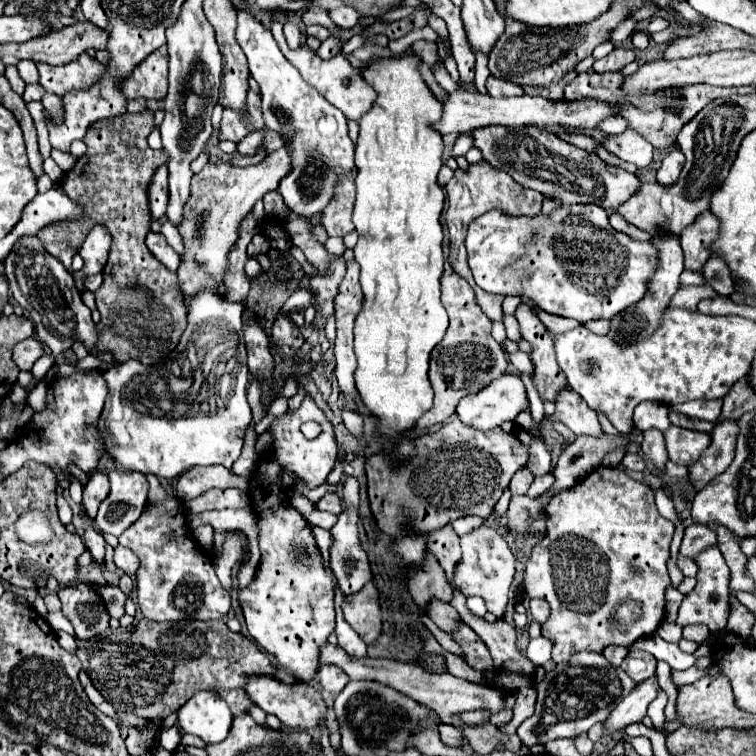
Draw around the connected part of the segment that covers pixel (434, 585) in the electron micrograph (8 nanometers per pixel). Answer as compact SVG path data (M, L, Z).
M432 553L426 555L426 563L420 571L412 573L412 579L408 583L410 595L420 611L428 611L428 603L432 599L438 599L442 603L450 603L452 599L452 587L446 581L446 575L442 567L438 565L436 557Z

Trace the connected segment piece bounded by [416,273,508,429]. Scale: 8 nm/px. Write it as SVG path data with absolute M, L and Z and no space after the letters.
M456 273L442 277L442 305L448 311L450 327L444 335L444 341L434 347L430 357L430 383L434 387L434 405L426 415L422 415L416 425L418 429L444 423L450 415L454 415L456 405L462 397L484 389L490 381L504 375L508 367L508 359L502 345L496 343L490 335L492 321L478 307L472 287Z

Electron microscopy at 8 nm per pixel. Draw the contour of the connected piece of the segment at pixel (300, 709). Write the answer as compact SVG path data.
M254 675L246 681L248 699L258 705L264 713L276 715L286 727L294 729L314 729L318 727L318 721L326 717L326 705L320 697L320 693L310 683L298 683L298 685L286 685L278 681L274 675Z

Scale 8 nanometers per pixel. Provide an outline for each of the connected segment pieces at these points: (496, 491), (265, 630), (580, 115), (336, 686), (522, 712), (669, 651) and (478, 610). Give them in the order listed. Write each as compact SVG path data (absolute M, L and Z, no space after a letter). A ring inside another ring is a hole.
M460 419L448 423L436 433L422 435L416 439L416 455L404 465L394 465L386 455L378 453L366 459L366 479L368 479L368 499L370 509L376 519L380 531L390 537L400 537L408 529L430 533L436 531L454 519L464 515L488 517L500 499L504 487L510 483L512 475L522 469L528 461L528 443L522 443L514 433L502 431L502 427L494 427L490 431L478 431L474 427L464 425Z
M308 393L296 411L276 417L268 431L272 443L258 457L256 469L250 475L250 499L258 517L258 545L262 555L252 583L248 587L238 587L238 603L252 639L264 651L272 653L282 669L298 675L300 681L310 681L318 671L320 647L334 631L336 579L322 563L322 553L312 535L310 521L290 503L288 493L292 487L284 485L282 475L288 473L290 477L302 479L308 489L326 483L336 463L338 445L330 419ZM306 421L322 425L320 437L308 441L302 435L300 425Z
M458 89L454 93L448 93L442 101L442 119L434 125L434 129L440 135L448 133L468 133L478 127L488 125L506 125L506 127L520 127L520 125L538 125L538 127L564 127L564 129L586 129L586 127L598 127L598 123L604 117L612 117L616 113L614 107L600 103L596 99L580 99L580 101L568 101L568 103L552 103L544 97L504 97L494 99L490 95L470 93L464 89Z
M322 665L318 671L318 677L320 677L320 685L324 687L324 691L332 695L338 695L342 687L346 687L346 683L350 681L350 677L344 671L340 671L336 665Z
M524 687L524 689L516 695L514 719L512 719L512 723L510 723L506 729L502 729L502 731L504 731L506 735L510 735L512 731L516 731L518 725L520 725L528 715L534 713L534 703L536 703L536 691L530 689L530 687Z
M658 635L642 637L642 639L638 639L632 647L634 647L634 649L642 649L642 651L652 653L656 659L666 661L672 669L678 669L678 671L684 671L684 669L692 667L694 661L696 661L694 655L682 653L680 647L678 647L678 643L668 643L668 641L660 639Z
M478 597L466 599L466 609L468 609L472 615L476 615L476 617L484 617L484 615L486 615L486 605L484 605L482 599L478 599Z

